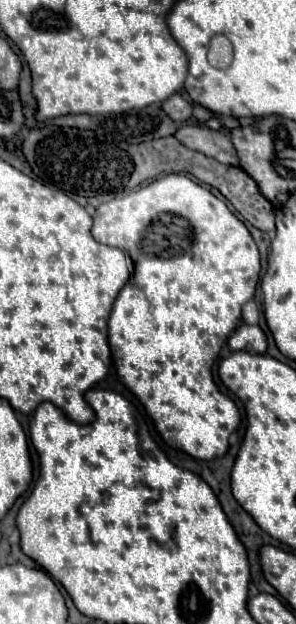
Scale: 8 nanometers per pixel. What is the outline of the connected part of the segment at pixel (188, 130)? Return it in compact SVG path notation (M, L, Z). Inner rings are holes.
M182 125L176 131L176 139L184 143L192 151L200 151L206 157L212 157L224 165L238 167L238 155L236 149L232 149L232 141L222 131L212 131L204 125Z

